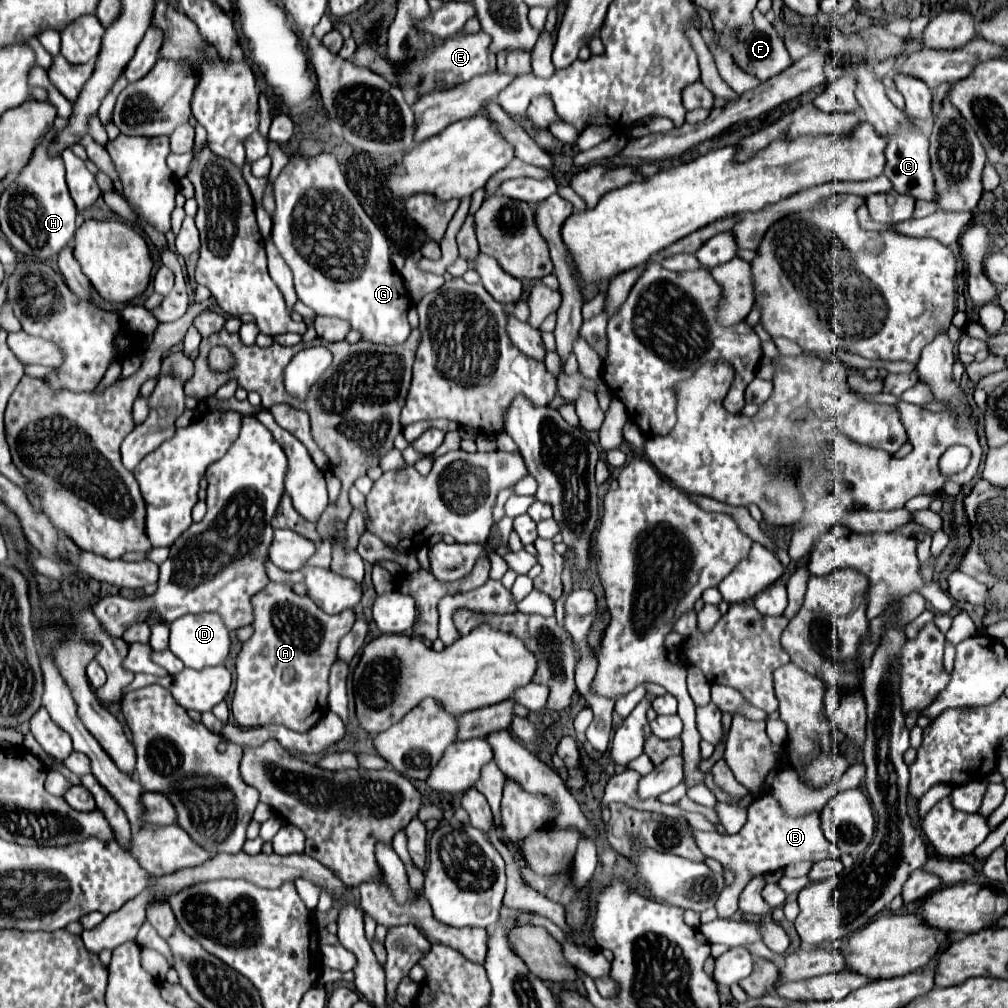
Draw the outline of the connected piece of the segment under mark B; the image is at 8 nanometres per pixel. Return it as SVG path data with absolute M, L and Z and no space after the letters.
M763 790L747 808L747 822L735 836L721 836L717 832L701 832L693 830L695 842L699 850L721 864L731 864L735 872L739 872L739 880L725 888L717 900L719 918L731 918L737 912L737 898L747 886L751 874L767 874L775 870L783 870L789 864L797 862L819 862L825 858L839 858L839 848L831 844L821 830L821 820L817 812L809 812L805 816L789 816L781 808L779 800Z

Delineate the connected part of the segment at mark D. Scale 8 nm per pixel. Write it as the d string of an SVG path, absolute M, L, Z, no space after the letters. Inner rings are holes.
M203 612L203 614L187 614L179 620L169 624L171 636L169 636L169 650L187 666L193 670L203 670L205 666L219 666L225 662L231 650L231 632L225 626L223 618L215 612Z

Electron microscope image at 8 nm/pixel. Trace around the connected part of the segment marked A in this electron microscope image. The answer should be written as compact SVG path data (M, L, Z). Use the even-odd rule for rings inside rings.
M269 582L263 592L255 594L253 608L253 636L243 644L237 656L237 688L231 700L231 712L239 726L255 728L265 724L283 724L295 732L309 732L321 718L327 714L327 696L329 696L329 670L337 660L337 648L341 638L351 630L355 622L353 608L343 610L341 614L329 616L311 598L295 594L287 584Z

